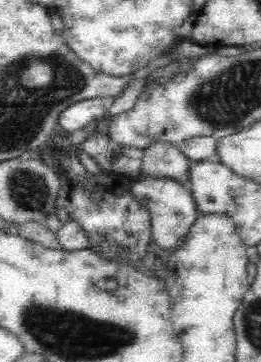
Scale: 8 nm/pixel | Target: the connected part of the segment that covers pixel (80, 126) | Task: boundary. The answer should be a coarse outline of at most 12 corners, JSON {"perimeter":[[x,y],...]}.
{"perimeter":[[113,96],[71,104],[61,116],[65,132],[85,130],[111,106]]}

